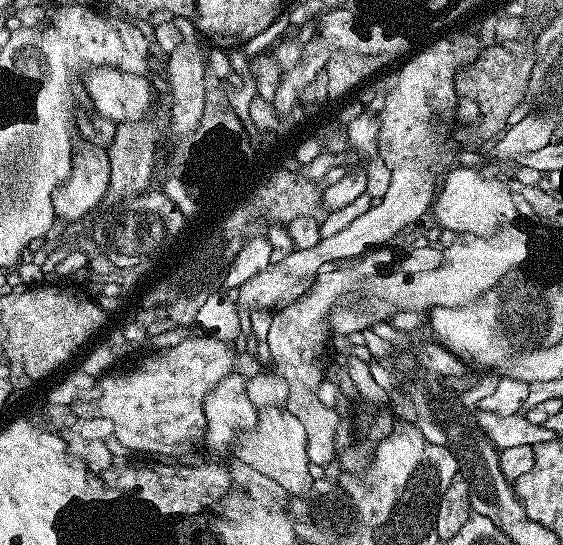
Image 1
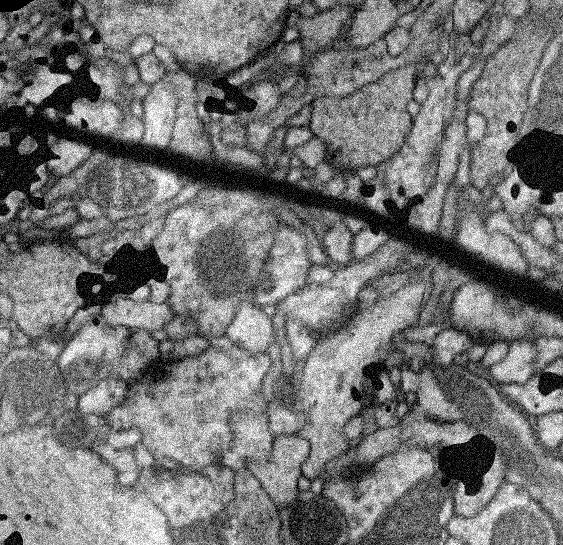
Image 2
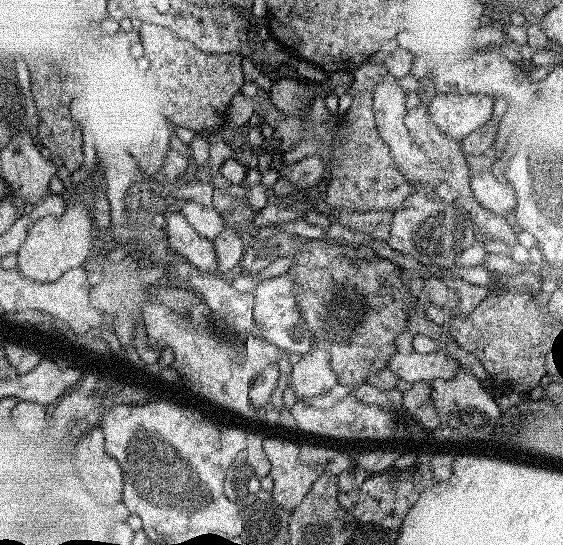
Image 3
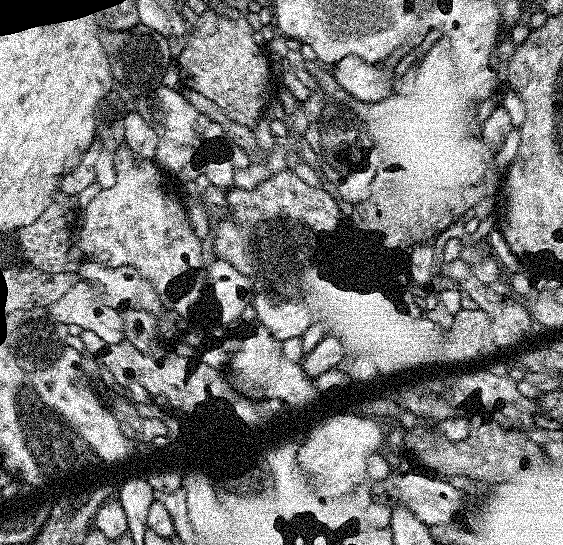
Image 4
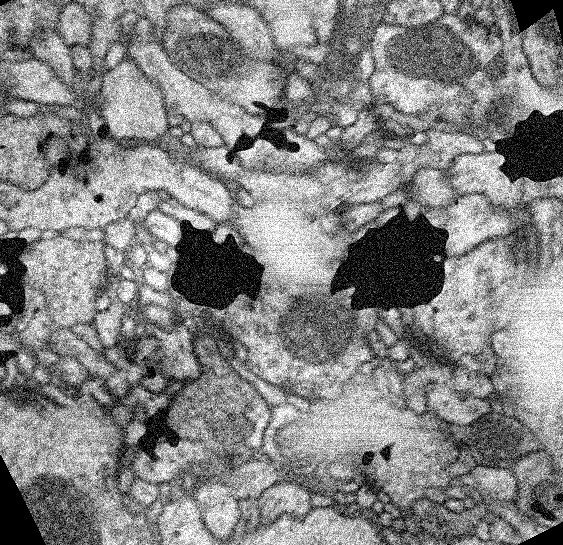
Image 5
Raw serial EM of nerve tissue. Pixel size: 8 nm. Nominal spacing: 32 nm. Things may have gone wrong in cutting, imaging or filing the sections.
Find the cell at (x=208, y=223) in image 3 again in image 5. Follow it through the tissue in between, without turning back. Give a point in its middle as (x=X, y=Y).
(x=160, y=225)

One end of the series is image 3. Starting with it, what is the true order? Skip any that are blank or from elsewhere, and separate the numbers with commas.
3, 2, 4, 1, 5

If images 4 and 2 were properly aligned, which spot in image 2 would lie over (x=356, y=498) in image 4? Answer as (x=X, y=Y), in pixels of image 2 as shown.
(x=526, y=245)

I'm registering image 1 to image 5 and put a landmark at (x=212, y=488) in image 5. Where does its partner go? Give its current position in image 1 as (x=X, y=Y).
(x=143, y=104)

